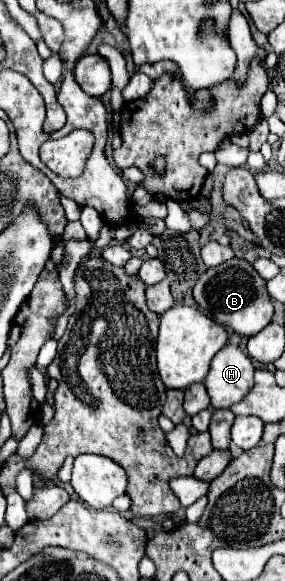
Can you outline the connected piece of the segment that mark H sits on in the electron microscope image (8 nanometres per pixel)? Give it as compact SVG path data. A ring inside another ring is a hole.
M228 343L220 349L212 359L204 381L212 409L230 409L234 403L242 401L252 387L252 377L254 361L240 351L238 345Z

